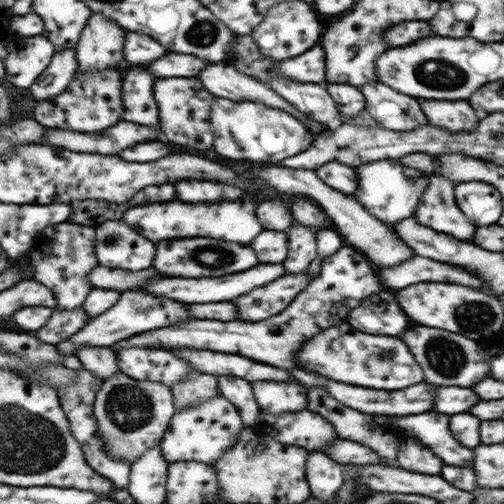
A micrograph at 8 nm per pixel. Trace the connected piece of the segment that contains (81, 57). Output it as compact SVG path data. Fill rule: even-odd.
M91 12L75 46L79 70L98 72L118 68L124 62L124 36L127 31L102 13Z

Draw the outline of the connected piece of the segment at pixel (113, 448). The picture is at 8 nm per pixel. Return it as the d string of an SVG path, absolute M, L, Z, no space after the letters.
M124 373L107 378L97 390L94 406L94 414L99 422L98 436L103 440L103 449L111 456L133 463L149 448L161 445L175 409L176 400L172 388L165 384L134 380Z

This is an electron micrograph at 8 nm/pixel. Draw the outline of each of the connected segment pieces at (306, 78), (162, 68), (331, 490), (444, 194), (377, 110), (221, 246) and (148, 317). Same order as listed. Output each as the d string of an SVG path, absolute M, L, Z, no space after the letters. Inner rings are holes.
M322 46L310 48L302 56L278 62L278 72L296 82L322 84L326 78L325 52Z
M166 54L164 58L144 66L154 72L158 72L158 78L168 78L168 76L196 76L200 70L208 66L206 60L188 56L188 54Z
M309 451L305 476L312 496L320 500L332 500L342 486L342 466L320 451Z
M436 174L428 177L428 188L424 191L424 196L420 197L422 200L418 203L413 218L436 232L444 232L458 240L472 242L476 226L460 212L460 208L454 202L452 180L438 177Z
M380 81L369 82L359 87L359 89L365 96L365 109L380 126L388 130L406 131L416 130L416 128L429 124L427 116L423 113L419 102L413 96L398 92L396 89L390 88L390 86Z
M194 238L194 240L166 240L160 242L156 252L154 268L160 274L168 276L182 276L182 278L206 278L206 276L224 276L234 272L244 272L258 264L258 258L250 246L224 242L224 240L210 240L210 238Z
M128 290L128 292L122 294L122 300L118 300L118 304L114 304L114 308L110 308L110 312L104 312L102 316L88 319L76 334L56 345L56 348L59 350L62 360L66 355L75 355L75 350L84 345L104 345L108 347L116 344L118 340L128 338L128 336L148 332L148 330L154 330L154 328L162 328L162 326L172 326L172 324L178 324L178 322L190 320L190 318L192 318L192 314L188 312L188 306L184 306L180 302L174 302L170 298L150 294L150 292Z

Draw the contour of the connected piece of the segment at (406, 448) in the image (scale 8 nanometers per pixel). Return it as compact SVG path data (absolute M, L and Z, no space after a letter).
M406 438L398 452L398 466L406 468L410 472L423 475L440 475L443 467L442 460L434 456L426 446L418 444L416 438Z

